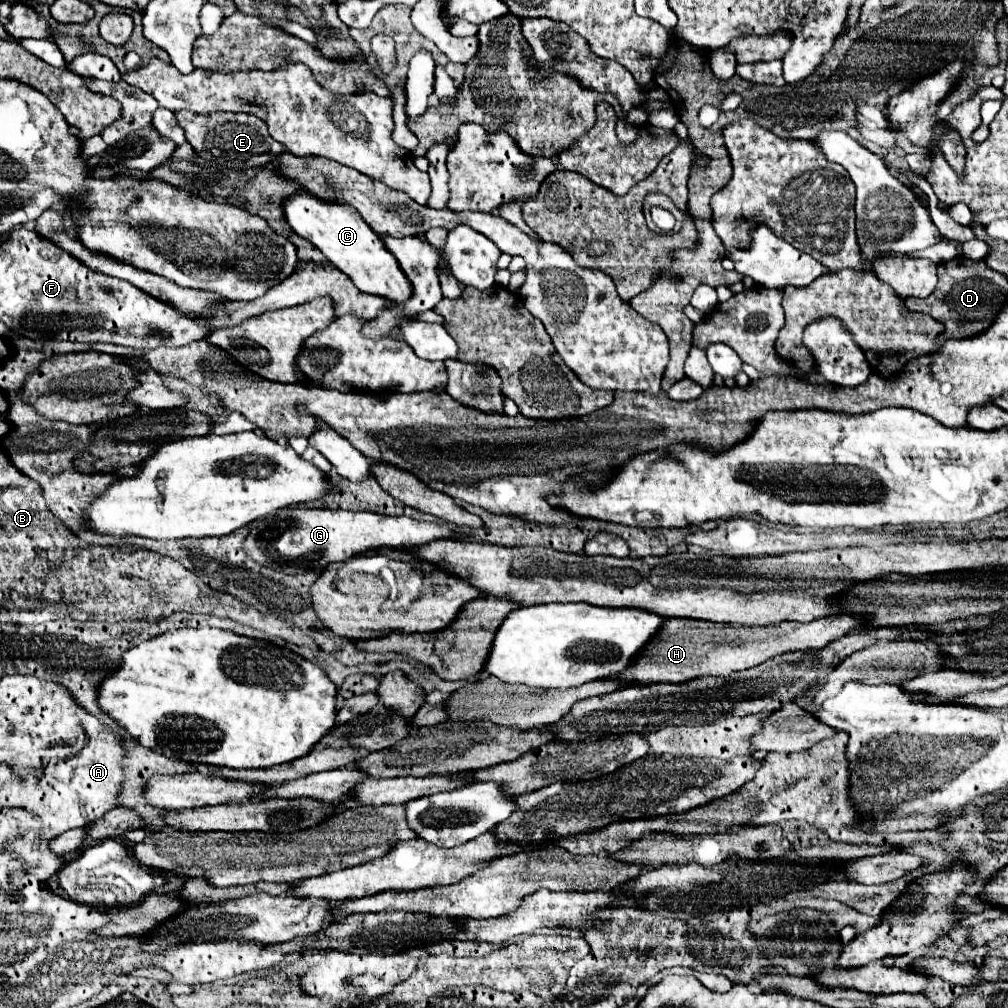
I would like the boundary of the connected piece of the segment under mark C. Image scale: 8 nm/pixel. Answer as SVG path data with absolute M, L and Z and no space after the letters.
M296 194L284 200L284 214L298 236L312 242L340 272L344 272L360 290L386 298L388 302L406 302L412 296L412 282L400 270L392 252L364 218L346 204L318 200L310 194Z

